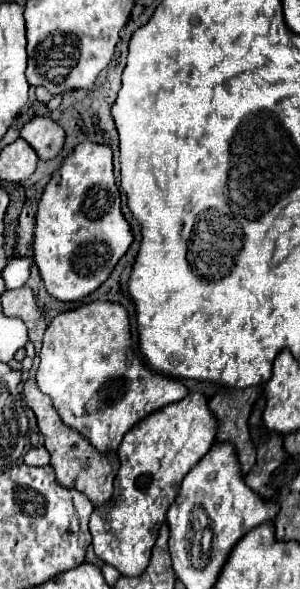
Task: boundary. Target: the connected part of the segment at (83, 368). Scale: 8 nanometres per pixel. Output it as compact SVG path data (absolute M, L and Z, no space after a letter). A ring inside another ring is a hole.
M92 301L80 309L58 313L52 319L44 333L36 383L50 395L60 419L84 435L100 453L118 451L124 435L146 415L188 395L180 381L158 375L140 361L132 345L128 313L122 305L110 301ZM116 385L120 385L116 395L104 395L106 389Z

